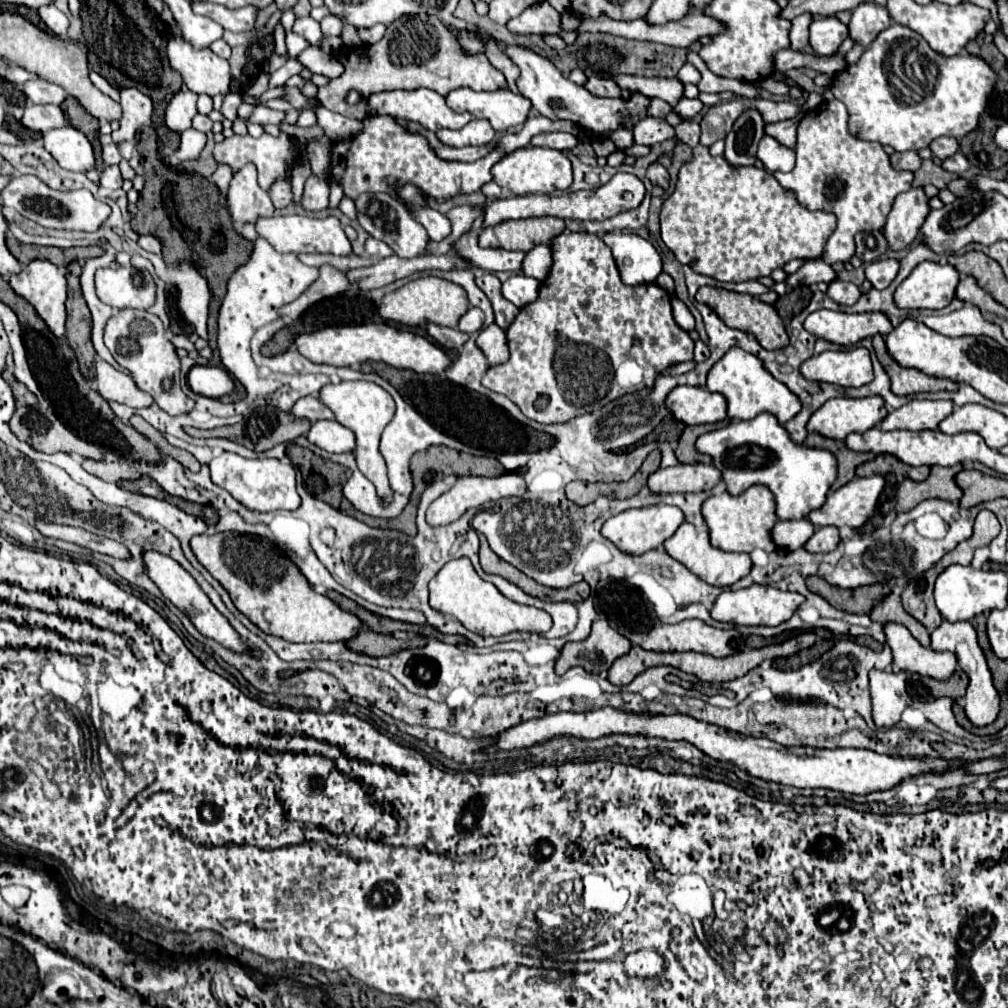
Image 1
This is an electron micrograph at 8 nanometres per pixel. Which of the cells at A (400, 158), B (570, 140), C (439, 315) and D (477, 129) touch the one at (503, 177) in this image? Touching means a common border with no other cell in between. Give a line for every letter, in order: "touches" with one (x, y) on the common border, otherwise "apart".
A: touches (504, 157)
B: touches (548, 147)
C: apart
D: apart

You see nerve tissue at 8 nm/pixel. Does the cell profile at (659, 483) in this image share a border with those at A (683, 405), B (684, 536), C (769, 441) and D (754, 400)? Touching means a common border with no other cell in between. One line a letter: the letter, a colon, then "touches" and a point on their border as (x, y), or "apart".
A: apart
B: apart
C: touches (719, 471)
D: apart

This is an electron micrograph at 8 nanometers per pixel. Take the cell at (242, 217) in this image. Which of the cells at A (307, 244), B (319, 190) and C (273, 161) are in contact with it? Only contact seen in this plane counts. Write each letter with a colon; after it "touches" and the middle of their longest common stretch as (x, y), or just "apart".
A: touches (264, 216)
B: apart
C: touches (257, 174)

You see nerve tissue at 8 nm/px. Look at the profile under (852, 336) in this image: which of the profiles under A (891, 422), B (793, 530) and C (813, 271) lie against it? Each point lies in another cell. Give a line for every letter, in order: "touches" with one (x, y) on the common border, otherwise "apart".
A: apart
B: apart
C: apart

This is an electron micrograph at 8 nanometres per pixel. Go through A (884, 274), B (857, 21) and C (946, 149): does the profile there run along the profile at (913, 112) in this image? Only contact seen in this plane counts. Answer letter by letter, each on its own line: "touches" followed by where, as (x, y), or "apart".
A: apart
B: touches (879, 33)
C: touches (943, 136)

